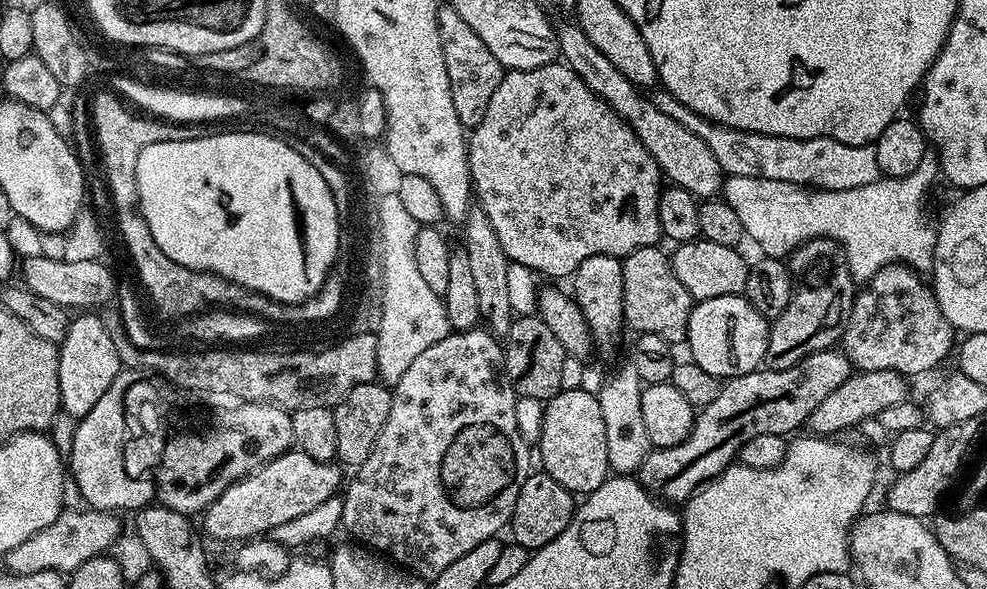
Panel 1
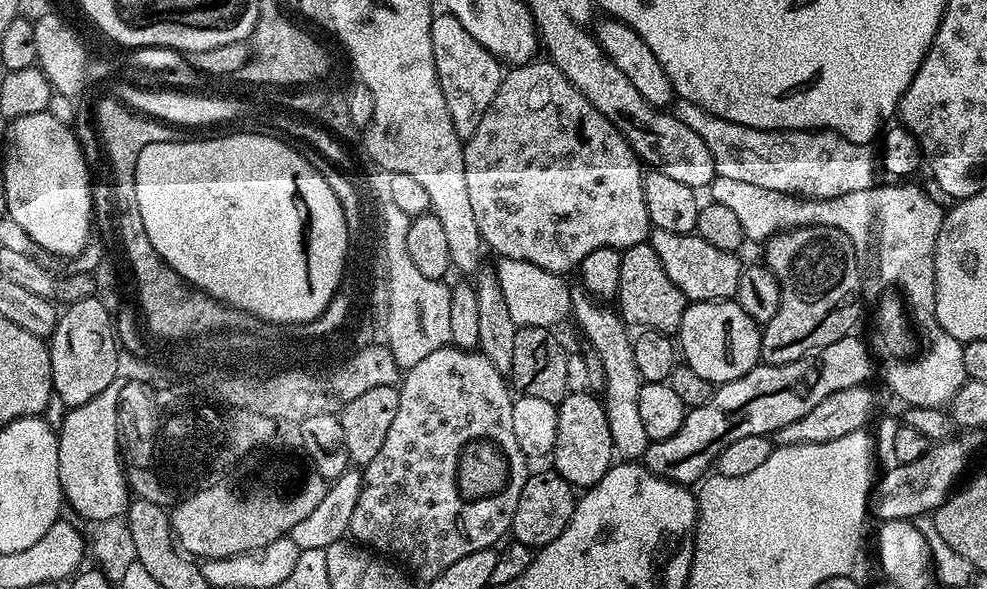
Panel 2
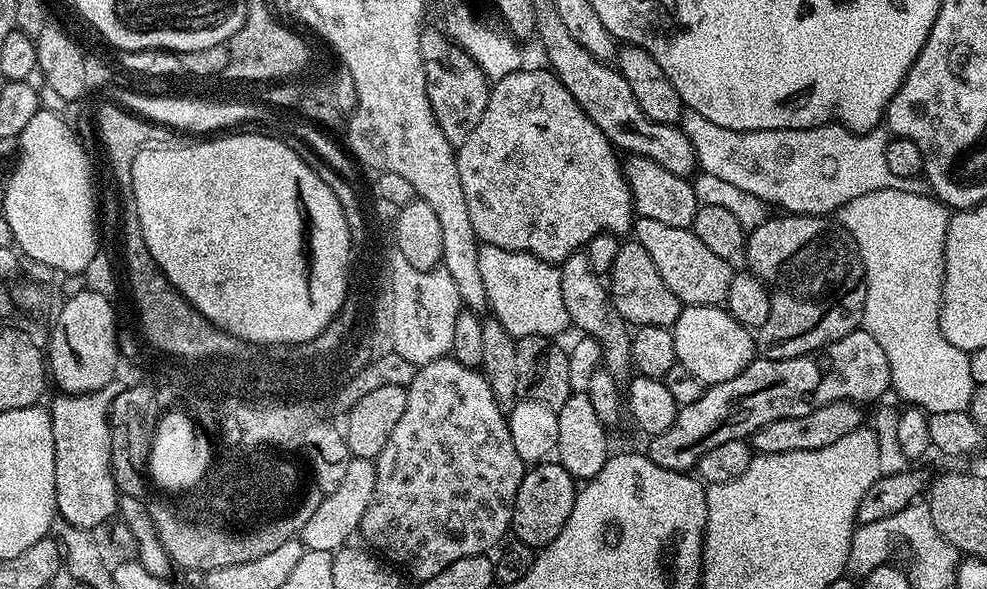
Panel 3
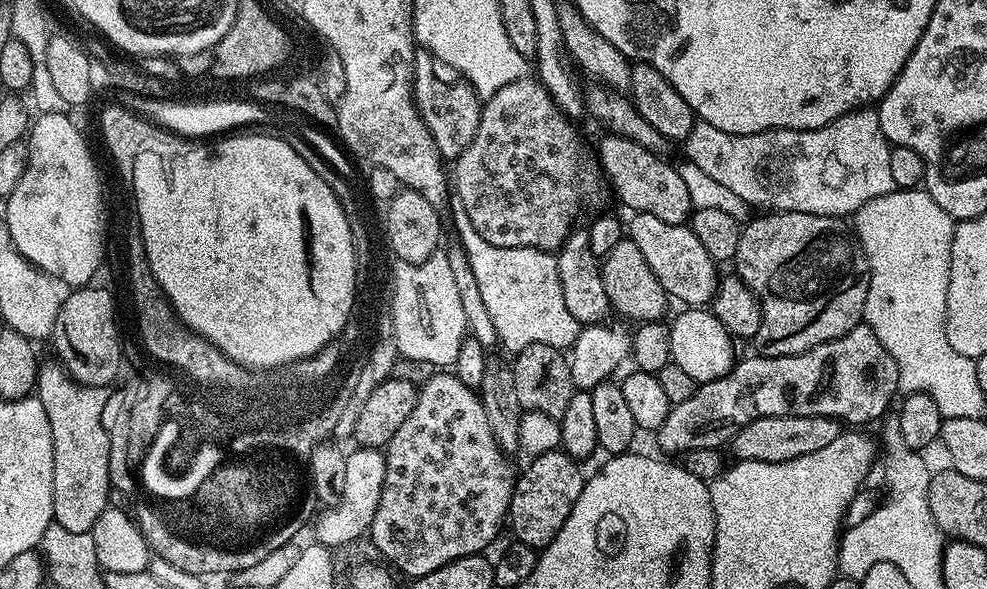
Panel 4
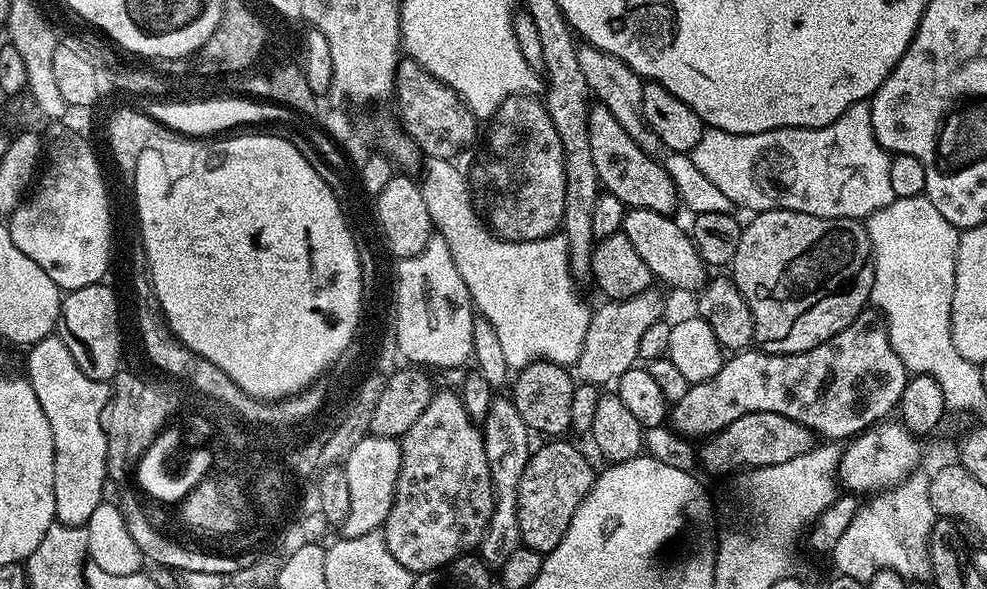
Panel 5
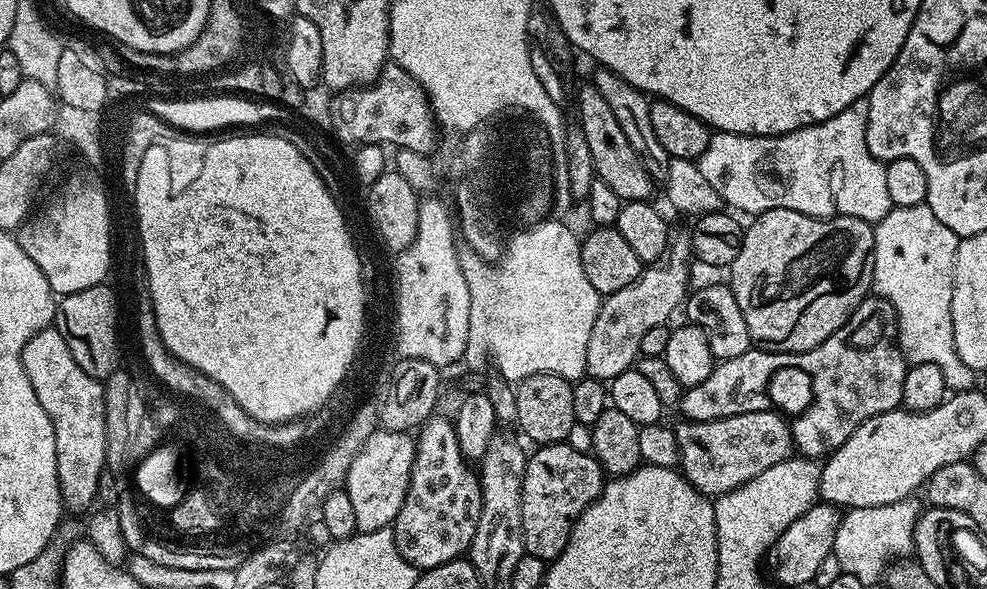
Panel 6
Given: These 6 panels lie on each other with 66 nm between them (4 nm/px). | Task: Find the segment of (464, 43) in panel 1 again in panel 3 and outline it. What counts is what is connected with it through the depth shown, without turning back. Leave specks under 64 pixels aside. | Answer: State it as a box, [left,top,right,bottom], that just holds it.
[420,26,490,149]

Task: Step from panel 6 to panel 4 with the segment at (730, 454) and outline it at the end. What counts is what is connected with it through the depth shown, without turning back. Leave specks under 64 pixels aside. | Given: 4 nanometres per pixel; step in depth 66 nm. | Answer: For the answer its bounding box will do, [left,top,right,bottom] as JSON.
[730,416,842,462]

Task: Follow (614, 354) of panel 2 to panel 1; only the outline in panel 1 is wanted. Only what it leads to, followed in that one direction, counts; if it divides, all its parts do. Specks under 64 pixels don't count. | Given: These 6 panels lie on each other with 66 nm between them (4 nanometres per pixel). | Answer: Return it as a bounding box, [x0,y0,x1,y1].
[598,362,653,474]

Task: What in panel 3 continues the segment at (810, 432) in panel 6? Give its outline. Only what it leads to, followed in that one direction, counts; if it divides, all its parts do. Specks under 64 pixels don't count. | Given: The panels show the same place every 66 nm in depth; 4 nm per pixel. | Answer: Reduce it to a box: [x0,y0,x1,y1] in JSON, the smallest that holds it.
[646,330,891,472]

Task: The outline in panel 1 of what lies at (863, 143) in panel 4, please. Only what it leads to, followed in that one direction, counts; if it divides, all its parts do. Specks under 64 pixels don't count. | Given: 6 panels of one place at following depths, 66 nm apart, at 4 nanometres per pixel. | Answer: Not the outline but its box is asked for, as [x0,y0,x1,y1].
[650,90,881,190]

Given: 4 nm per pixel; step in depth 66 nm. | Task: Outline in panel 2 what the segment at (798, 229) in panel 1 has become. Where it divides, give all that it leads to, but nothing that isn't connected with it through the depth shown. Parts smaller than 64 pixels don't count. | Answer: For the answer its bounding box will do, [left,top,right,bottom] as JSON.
[710,175,968,408]

